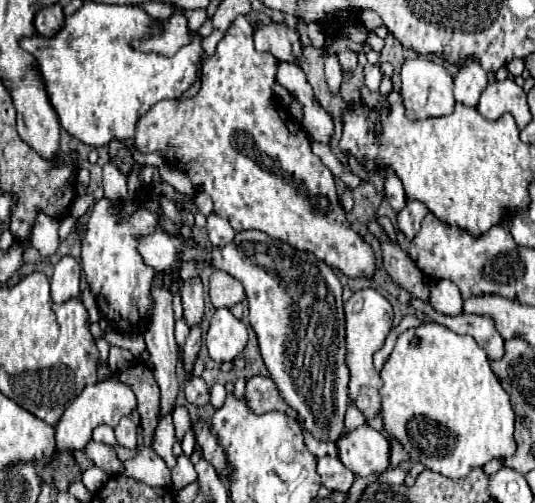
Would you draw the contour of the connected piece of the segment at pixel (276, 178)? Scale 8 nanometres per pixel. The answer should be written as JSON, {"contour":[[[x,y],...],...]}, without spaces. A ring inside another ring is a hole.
{"contour":[[[237,17],[237,21],[227,29],[225,37],[219,41],[215,53],[203,63],[203,75],[201,75],[201,89],[197,95],[193,97],[187,97],[187,99],[179,99],[179,101],[159,101],[157,105],[153,105],[149,109],[147,115],[143,115],[139,121],[137,121],[137,129],[135,129],[135,147],[137,151],[141,153],[155,153],[159,151],[163,155],[163,159],[171,165],[171,167],[177,167],[181,169],[193,183],[193,187],[197,191],[205,191],[213,203],[215,203],[215,209],[213,213],[227,219],[233,229],[237,233],[245,231],[245,229],[257,229],[257,231],[263,231],[267,233],[269,237],[273,239],[279,239],[279,241],[285,241],[289,243],[291,247],[299,249],[299,251],[311,251],[317,259],[325,261],[329,267],[337,267],[343,275],[347,277],[373,277],[375,275],[375,257],[373,257],[373,249],[355,233],[349,229],[349,225],[345,225],[345,211],[339,203],[339,197],[337,197],[337,191],[335,191],[335,181],[333,181],[333,175],[331,171],[323,165],[323,161],[311,151],[311,141],[303,129],[303,125],[299,121],[293,121],[289,111],[285,111],[285,107],[273,97],[273,83],[277,81],[277,67],[279,67],[279,59],[275,59],[271,53],[265,53],[265,51],[257,51],[255,45],[253,45],[253,27],[251,23],[245,19],[245,17]]]}

